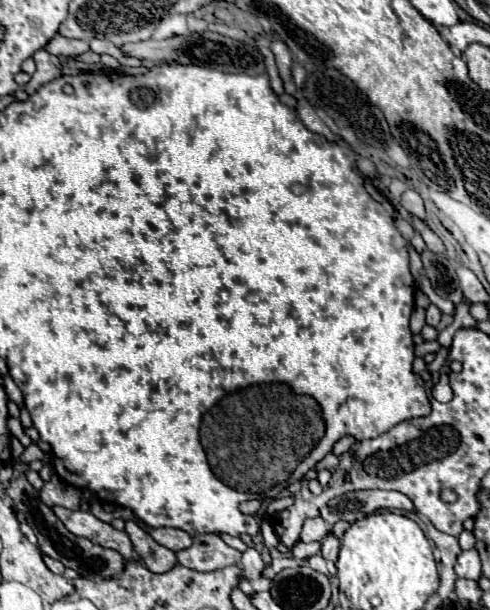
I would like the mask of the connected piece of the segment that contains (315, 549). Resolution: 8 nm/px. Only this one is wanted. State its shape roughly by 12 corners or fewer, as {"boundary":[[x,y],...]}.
{"boundary":[[299,541],[291,553],[295,559],[307,559],[319,553],[319,543]]}

